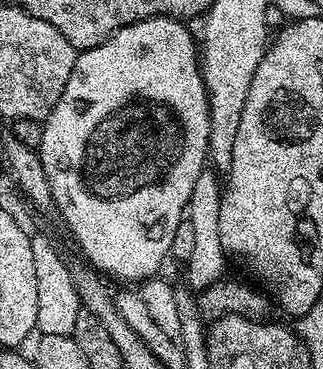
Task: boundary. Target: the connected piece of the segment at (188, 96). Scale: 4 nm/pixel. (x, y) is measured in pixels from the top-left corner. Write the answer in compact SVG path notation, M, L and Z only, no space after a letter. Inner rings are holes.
M154 16L124 28L118 28L112 36L97 46L80 51L75 58L75 69L53 110L42 121L43 137L37 149L41 158L41 166L45 168L45 178L49 180L49 190L55 199L57 212L63 215L69 231L75 235L79 248L84 252L86 263L98 270L104 277L112 276L123 282L142 282L152 279L155 272L167 260L170 242L176 233L177 224L184 220L189 202L189 194L193 194L193 182L197 182L197 174L205 170L209 160L207 143L209 142L209 102L201 71L201 60L197 55L197 40L191 37L186 23L169 16Z

